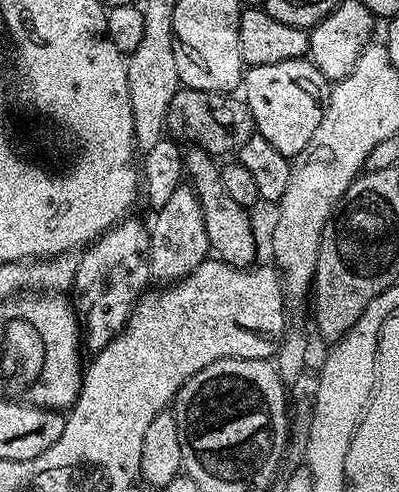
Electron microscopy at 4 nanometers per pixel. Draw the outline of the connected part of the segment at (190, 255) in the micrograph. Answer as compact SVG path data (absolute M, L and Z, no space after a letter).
M181 184L177 191L173 191L169 203L158 209L154 216L155 222L150 222L149 225L149 263L152 278L159 283L182 281L209 257L209 242L199 195L190 184Z

